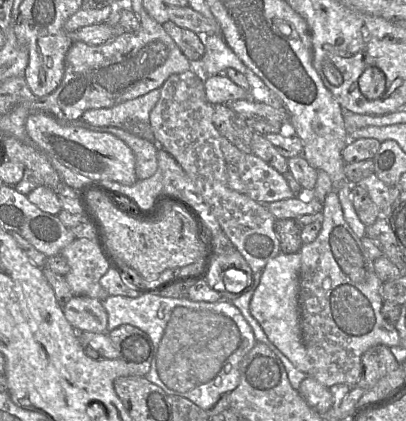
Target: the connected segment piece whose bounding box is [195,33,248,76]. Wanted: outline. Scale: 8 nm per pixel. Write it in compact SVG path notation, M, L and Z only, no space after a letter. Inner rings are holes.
M219 33L203 36L205 53L196 65L204 76L212 76L234 68L240 73L247 72L247 66L229 48Z

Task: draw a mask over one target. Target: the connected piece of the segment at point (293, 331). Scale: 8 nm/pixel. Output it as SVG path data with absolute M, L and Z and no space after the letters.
M300 251L292 254L280 252L267 262L260 283L250 300L249 311L262 327L268 339L291 361L294 367L308 374L311 368L303 343L298 303Z

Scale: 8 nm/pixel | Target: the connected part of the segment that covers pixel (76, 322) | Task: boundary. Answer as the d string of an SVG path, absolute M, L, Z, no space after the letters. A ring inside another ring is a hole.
M73 295L63 306L63 312L77 332L106 332L108 314L102 300L86 295Z

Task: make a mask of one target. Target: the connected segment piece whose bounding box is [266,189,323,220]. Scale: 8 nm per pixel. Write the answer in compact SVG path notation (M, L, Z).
M302 189L302 192L296 197L271 202L266 206L276 220L295 220L303 215L321 212L323 203Z

